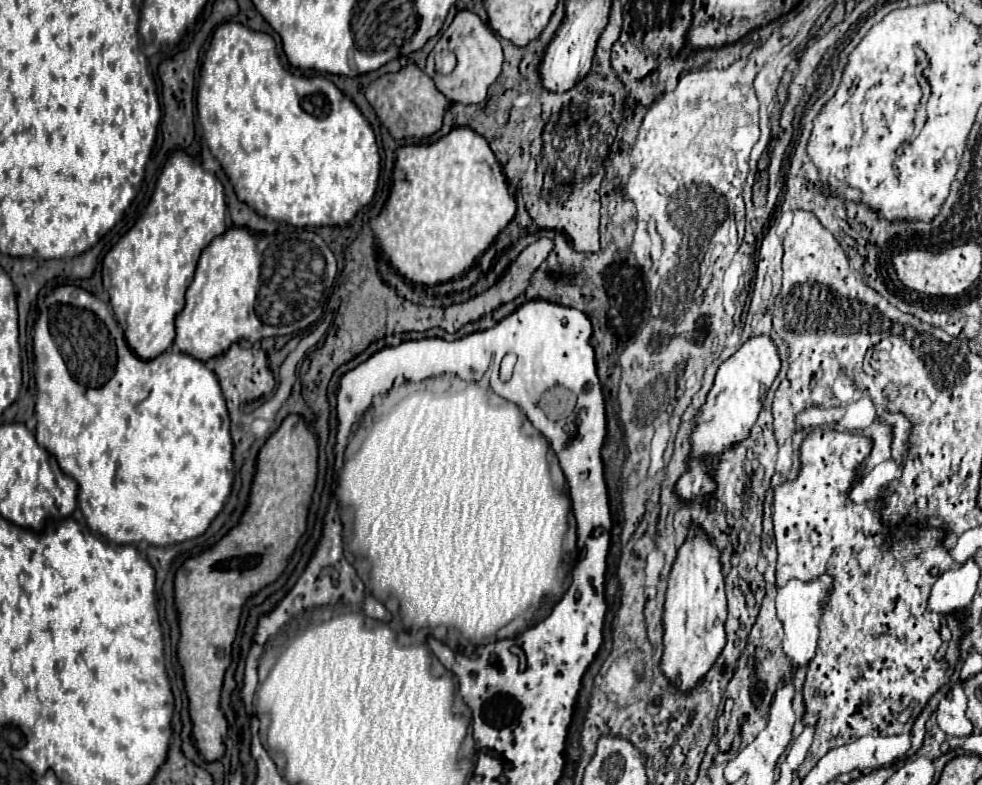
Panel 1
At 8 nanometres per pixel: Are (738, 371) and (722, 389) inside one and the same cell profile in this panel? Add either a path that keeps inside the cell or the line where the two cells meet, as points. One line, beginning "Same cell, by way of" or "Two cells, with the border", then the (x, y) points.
Same cell, by way of (727, 379)

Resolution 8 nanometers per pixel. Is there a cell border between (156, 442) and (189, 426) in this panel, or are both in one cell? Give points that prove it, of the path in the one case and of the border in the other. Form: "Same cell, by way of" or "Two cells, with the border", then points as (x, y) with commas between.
Same cell, by way of (164, 451), (202, 447), (193, 427)

